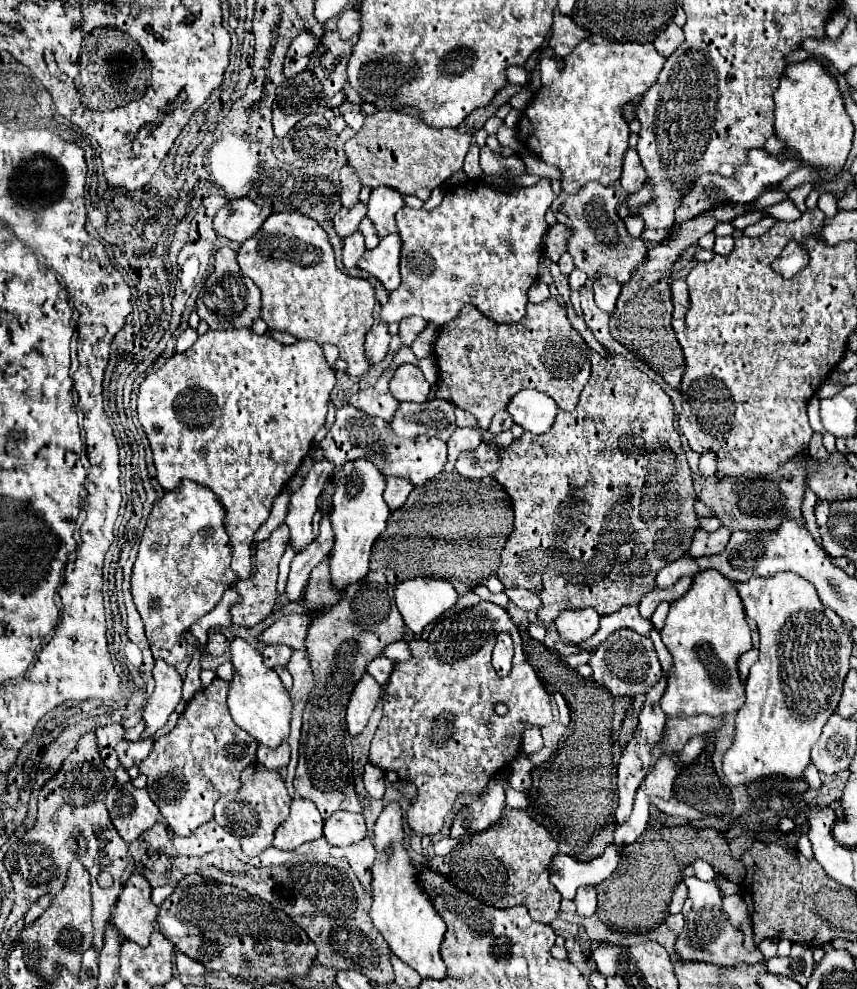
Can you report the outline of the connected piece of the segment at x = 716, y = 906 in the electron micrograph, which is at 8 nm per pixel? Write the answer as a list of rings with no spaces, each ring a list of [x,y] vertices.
[[[696,877],[684,879],[688,887],[688,897],[682,909],[686,927],[682,931],[682,937],[676,939],[676,955],[688,961],[706,961],[720,967],[732,967],[738,963],[758,963],[764,961],[760,951],[748,953],[742,947],[742,935],[730,925],[724,909],[722,909],[722,895],[718,887],[712,881],[700,881]]]

